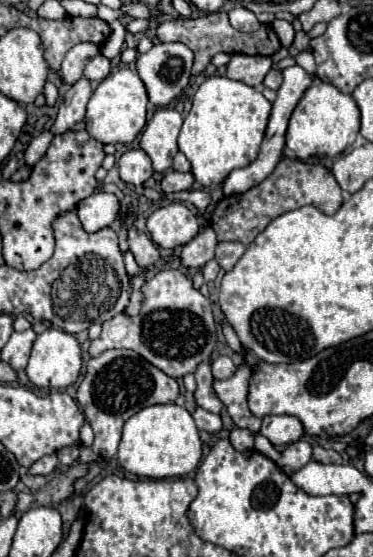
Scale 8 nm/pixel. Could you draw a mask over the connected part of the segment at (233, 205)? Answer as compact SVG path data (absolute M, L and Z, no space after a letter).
M281 159L275 171L257 187L241 195L223 197L211 217L211 227L215 229L219 241L241 241L243 245L249 245L255 235L259 235L275 217L291 209L313 205L325 215L333 215L341 207L341 203L343 191L329 169L325 169L323 165L307 165L299 159Z

